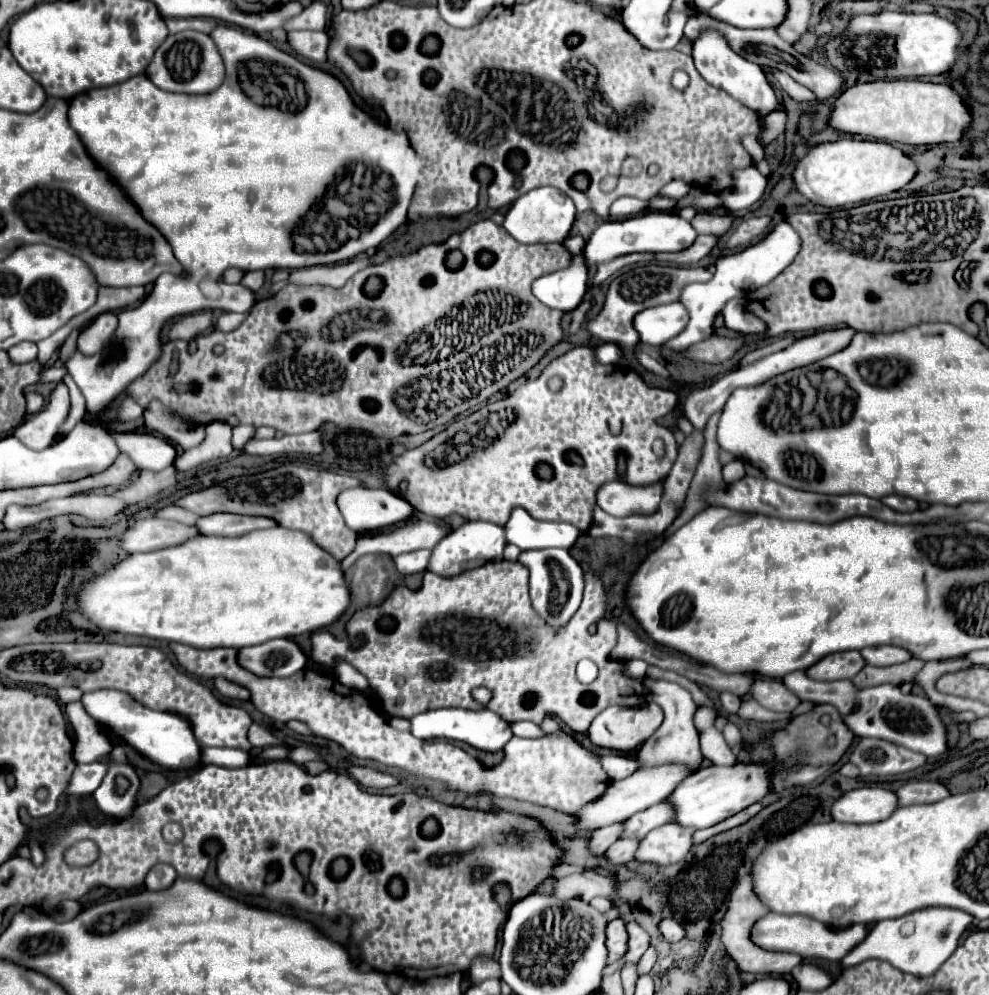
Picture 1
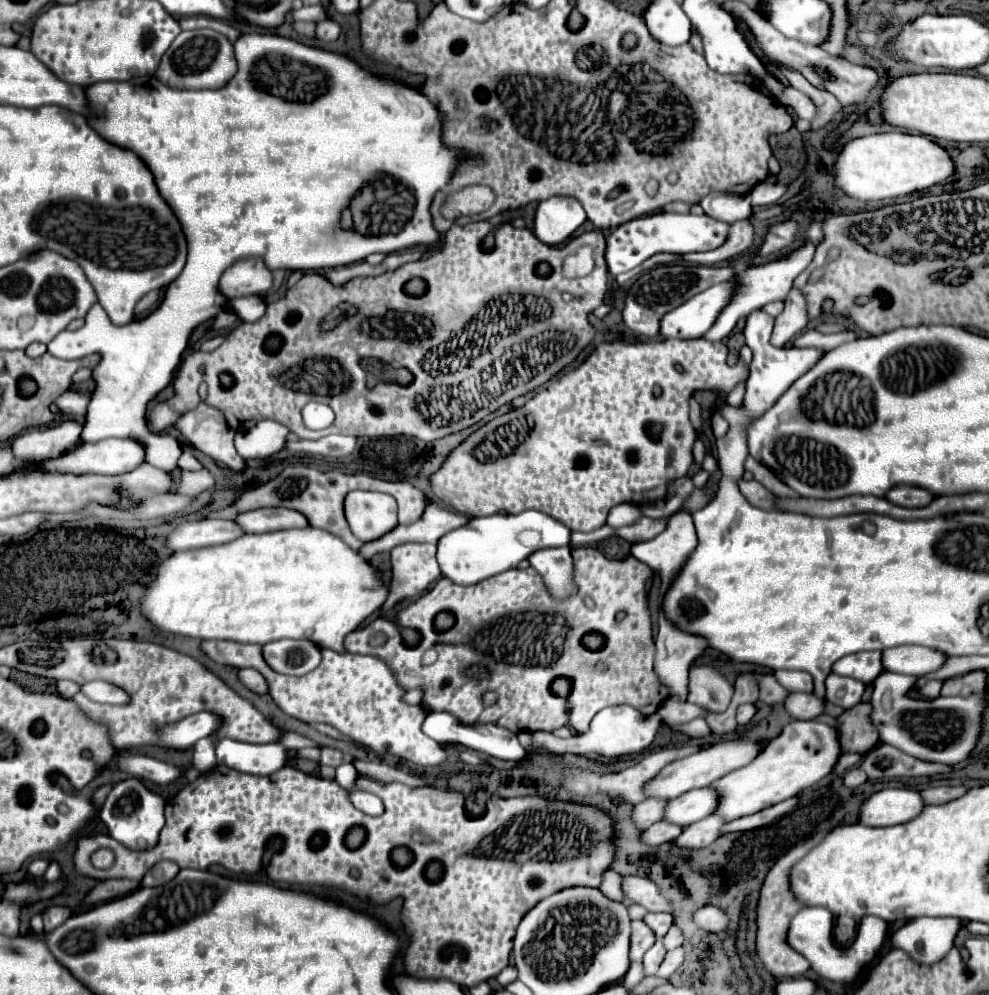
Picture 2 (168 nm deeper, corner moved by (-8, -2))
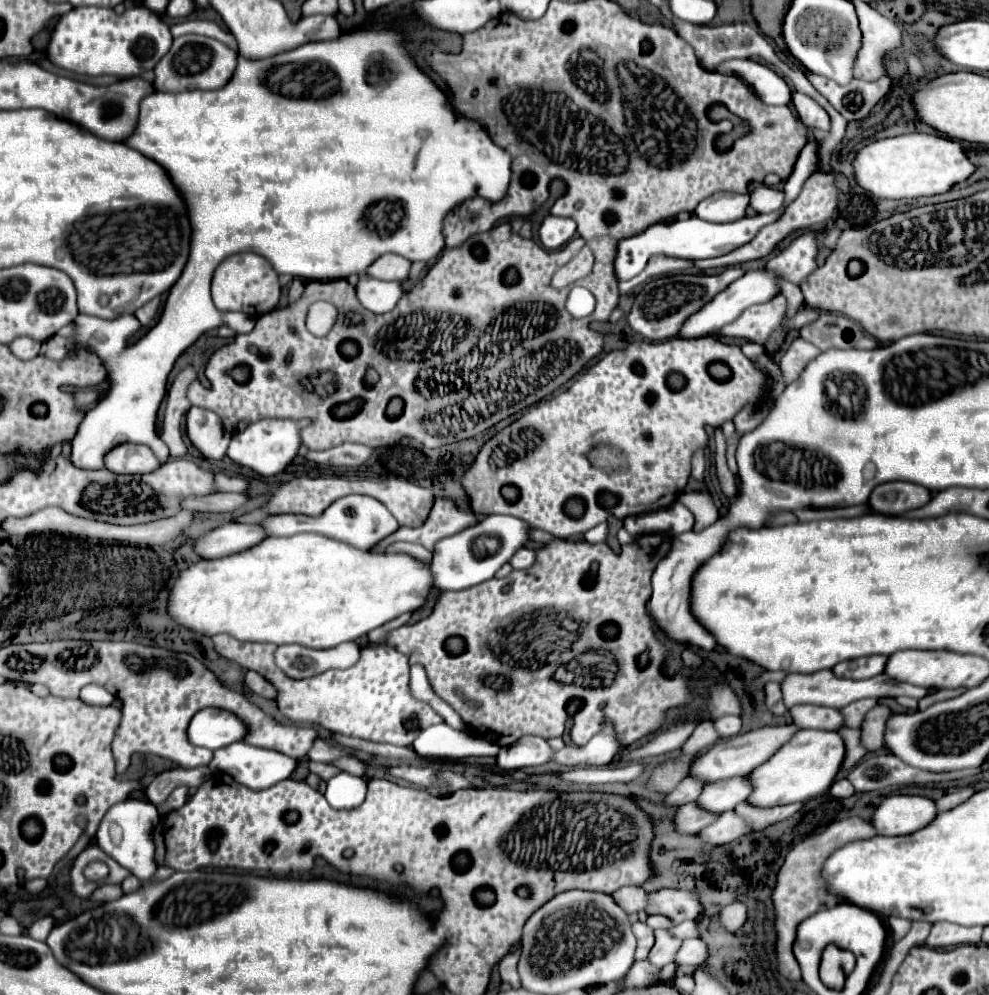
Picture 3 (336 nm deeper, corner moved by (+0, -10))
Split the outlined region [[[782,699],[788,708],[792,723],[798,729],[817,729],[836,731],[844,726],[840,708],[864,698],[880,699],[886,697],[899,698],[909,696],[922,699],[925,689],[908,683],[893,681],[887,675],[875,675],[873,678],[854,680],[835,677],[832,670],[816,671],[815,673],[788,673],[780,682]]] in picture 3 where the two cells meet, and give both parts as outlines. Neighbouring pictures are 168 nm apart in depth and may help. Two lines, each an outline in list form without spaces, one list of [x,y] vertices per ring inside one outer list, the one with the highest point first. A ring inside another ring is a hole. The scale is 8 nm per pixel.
[[[832,670],[816,671],[815,673],[788,673],[780,682],[782,699],[787,708],[794,705],[811,704],[830,708],[842,708],[864,698],[880,699],[886,697],[899,698],[899,696],[909,696],[922,699],[925,689],[913,686],[908,683],[893,681],[887,675],[875,675],[873,678],[854,680],[835,677]]]
[[[811,704],[794,705],[788,708],[792,723],[798,729],[817,729],[836,731],[844,726],[843,717],[838,708]]]

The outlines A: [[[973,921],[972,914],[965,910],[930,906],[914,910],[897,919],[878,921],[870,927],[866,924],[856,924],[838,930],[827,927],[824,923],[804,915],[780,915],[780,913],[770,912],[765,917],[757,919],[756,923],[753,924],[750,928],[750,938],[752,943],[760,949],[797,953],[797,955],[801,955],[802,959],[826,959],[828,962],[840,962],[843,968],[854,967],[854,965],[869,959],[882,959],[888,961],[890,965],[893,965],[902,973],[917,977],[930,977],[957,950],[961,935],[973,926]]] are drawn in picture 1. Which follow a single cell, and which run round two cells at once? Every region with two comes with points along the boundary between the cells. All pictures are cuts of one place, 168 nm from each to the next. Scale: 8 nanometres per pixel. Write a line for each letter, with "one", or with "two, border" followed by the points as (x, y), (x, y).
A: two, border (869, 927), (863, 939), (841, 958), (841, 962)

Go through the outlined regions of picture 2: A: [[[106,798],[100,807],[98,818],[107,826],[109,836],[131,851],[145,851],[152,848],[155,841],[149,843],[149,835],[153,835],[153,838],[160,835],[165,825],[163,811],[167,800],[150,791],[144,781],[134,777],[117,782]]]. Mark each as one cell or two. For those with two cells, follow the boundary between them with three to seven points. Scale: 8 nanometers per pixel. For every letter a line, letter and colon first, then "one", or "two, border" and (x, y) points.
A: one

